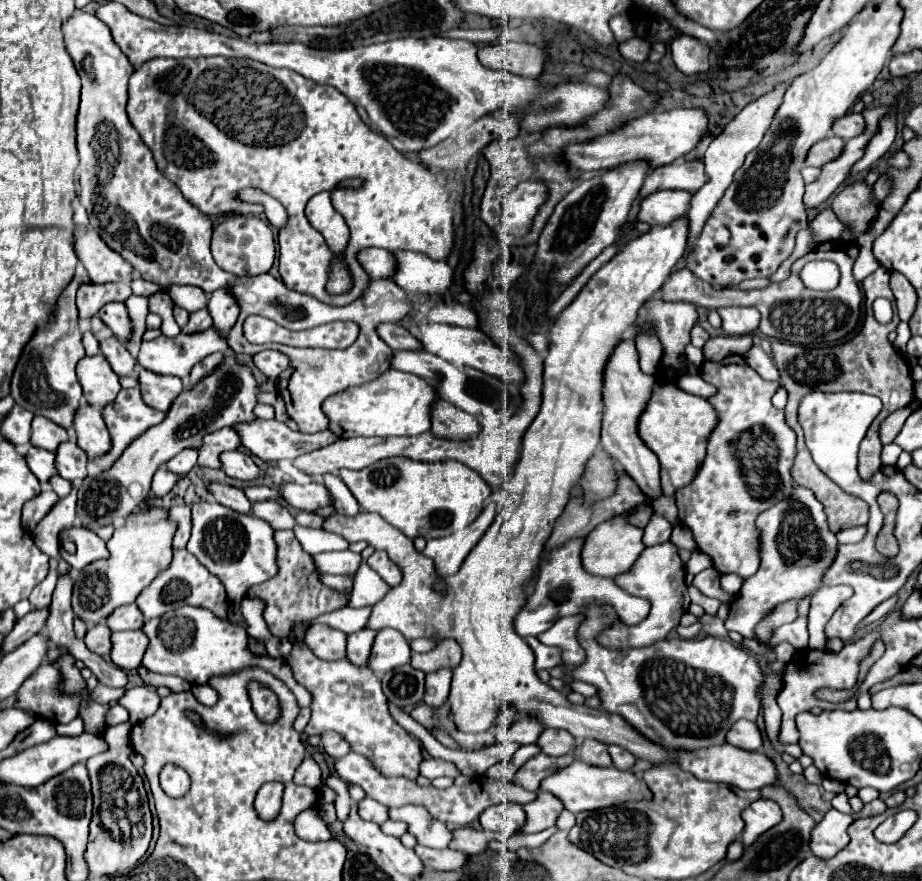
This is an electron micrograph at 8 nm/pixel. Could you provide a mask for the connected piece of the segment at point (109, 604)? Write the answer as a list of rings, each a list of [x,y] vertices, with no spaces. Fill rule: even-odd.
[[[150,508],[150,512],[134,512],[126,518],[122,530],[114,530],[112,538],[106,542],[108,544],[108,552],[110,558],[106,560],[98,560],[94,564],[88,564],[84,570],[76,572],[74,578],[74,594],[72,594],[72,610],[78,618],[86,620],[86,622],[102,622],[114,608],[122,606],[122,604],[132,604],[138,594],[154,580],[154,576],[158,576],[158,572],[164,572],[170,562],[172,562],[172,540],[176,534],[178,524],[174,524],[174,520],[170,520],[168,510],[166,508]]]

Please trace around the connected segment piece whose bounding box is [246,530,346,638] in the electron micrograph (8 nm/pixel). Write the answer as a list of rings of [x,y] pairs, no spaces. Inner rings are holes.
[[[278,530],[278,532],[274,532],[274,540],[278,544],[278,576],[272,576],[268,582],[250,588],[246,598],[260,598],[264,602],[262,616],[268,624],[268,630],[278,638],[288,638],[288,634],[292,632],[292,628],[298,622],[312,620],[320,614],[326,614],[326,612],[346,606],[346,596],[336,590],[326,588],[318,580],[320,574],[314,566],[312,556],[302,550],[302,546],[298,544],[298,540],[294,538],[292,532]]]

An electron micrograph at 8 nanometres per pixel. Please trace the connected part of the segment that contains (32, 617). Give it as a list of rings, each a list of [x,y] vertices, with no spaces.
[[[40,608],[40,610],[32,610],[28,612],[24,618],[20,618],[14,626],[14,630],[10,634],[6,634],[4,640],[4,652],[10,652],[14,648],[18,648],[20,644],[24,644],[26,640],[30,640],[32,636],[36,636],[38,632],[42,632],[46,628],[46,616],[48,616],[48,608]]]

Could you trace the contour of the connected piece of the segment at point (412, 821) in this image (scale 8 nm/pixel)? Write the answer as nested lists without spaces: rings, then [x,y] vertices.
[[[406,804],[400,808],[388,808],[390,820],[400,820],[408,824],[408,834],[416,838],[418,844],[428,848],[446,848],[452,840],[450,830],[444,822],[430,816],[424,806]]]

